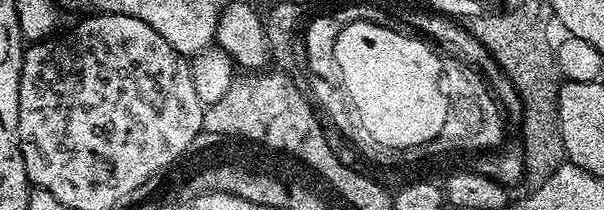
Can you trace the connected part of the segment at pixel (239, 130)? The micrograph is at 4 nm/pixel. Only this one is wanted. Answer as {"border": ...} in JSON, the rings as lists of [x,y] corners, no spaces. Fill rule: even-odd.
{"border":[[[260,70],[241,75],[234,79],[223,98],[219,98],[219,102],[205,108],[204,131],[214,132],[217,136],[242,136],[245,140],[266,144],[273,148],[274,153],[286,152],[297,157],[303,165],[308,160],[325,164],[334,145],[325,137],[318,114],[310,114],[308,107],[302,103],[299,90],[294,89],[289,75],[281,72],[270,76]]]}

